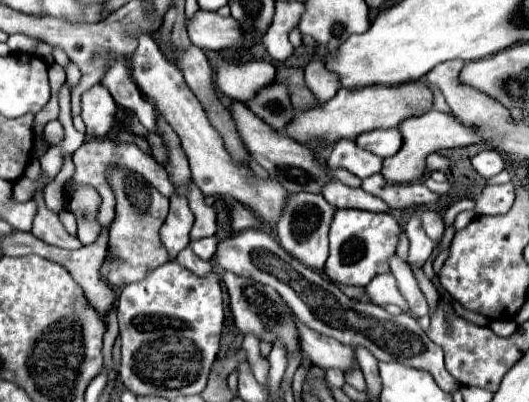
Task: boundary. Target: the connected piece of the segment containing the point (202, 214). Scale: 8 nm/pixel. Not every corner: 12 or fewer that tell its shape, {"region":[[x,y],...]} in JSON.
{"region":[[190,183],[190,209],[196,215],[190,239],[216,233],[214,207],[202,191]]}

